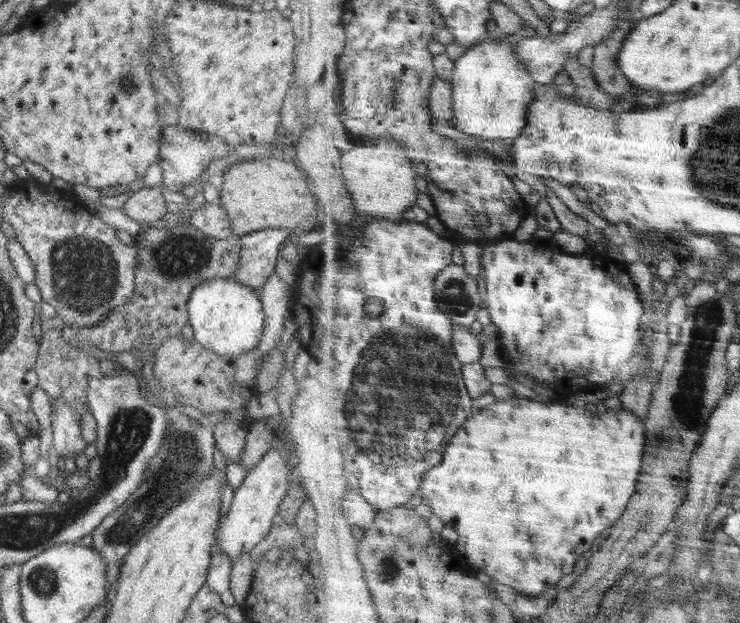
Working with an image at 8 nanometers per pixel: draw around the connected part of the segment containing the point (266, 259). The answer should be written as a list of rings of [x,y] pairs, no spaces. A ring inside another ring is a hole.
[[[286,228],[264,229],[240,237],[239,240],[242,249],[240,249],[239,263],[237,264],[233,278],[239,283],[249,286],[252,290],[261,290],[264,281],[268,279],[270,275],[274,274],[278,253],[293,237],[295,237],[294,233]]]

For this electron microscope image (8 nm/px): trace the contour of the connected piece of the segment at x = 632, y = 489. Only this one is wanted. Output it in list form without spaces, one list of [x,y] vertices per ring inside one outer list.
[[[515,397],[514,399],[499,398],[492,405],[481,409],[458,431],[450,441],[445,452],[444,462],[440,466],[434,466],[425,474],[421,482],[423,504],[431,507],[433,514],[444,520],[448,526],[459,533],[459,539],[455,543],[462,556],[467,558],[471,565],[475,565],[478,571],[485,572],[492,579],[512,586],[519,591],[531,596],[543,596],[553,593],[558,582],[562,582],[566,576],[574,574],[578,560],[588,552],[595,550],[601,539],[609,533],[614,525],[625,516],[630,501],[638,492],[638,483],[645,462],[644,446],[646,442],[645,423],[638,415],[625,407],[617,412],[604,412],[600,415],[592,414],[584,407],[578,408],[564,400],[548,401],[530,400],[528,397]]]

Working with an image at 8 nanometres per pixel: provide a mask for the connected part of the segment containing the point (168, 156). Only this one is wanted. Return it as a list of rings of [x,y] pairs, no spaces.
[[[169,125],[161,131],[159,142],[160,167],[163,173],[163,187],[171,192],[182,192],[186,184],[195,184],[201,181],[208,173],[212,161],[229,156],[234,147],[226,144],[217,136],[190,130],[178,125]]]

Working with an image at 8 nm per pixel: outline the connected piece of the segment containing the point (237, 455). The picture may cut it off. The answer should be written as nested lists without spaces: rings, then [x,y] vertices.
[[[222,420],[212,431],[215,447],[224,455],[228,464],[240,462],[244,453],[247,430],[241,424]]]

